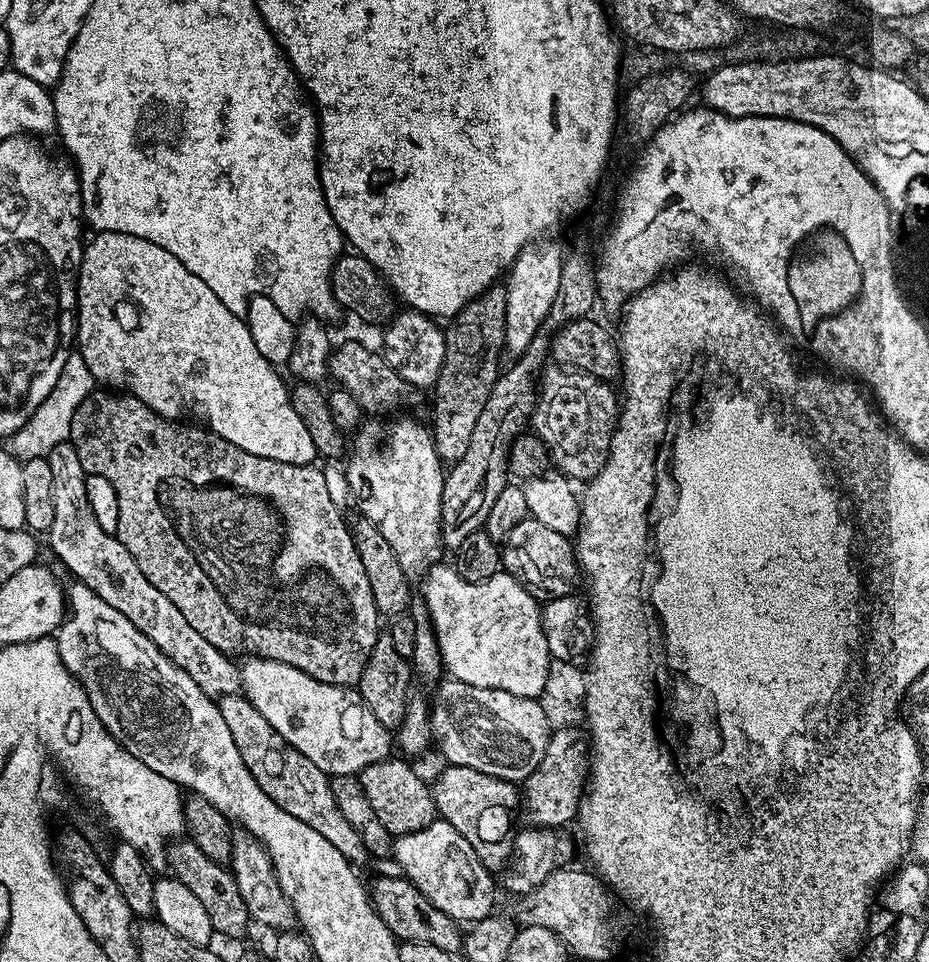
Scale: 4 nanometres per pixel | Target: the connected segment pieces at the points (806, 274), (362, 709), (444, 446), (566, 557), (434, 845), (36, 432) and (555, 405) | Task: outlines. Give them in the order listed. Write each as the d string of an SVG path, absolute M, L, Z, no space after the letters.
M831 230L821 231L810 240L812 253L800 264L800 269L791 273L792 297L800 315L800 326L804 330L815 329L826 318L849 311L855 305L862 286L862 270L855 260L850 246Z
M260 656L245 659L245 661L240 668L243 695L258 710L258 714L262 714L262 718L266 718L266 722L270 722L270 726L274 726L274 730L282 734L282 738L286 738L290 746L294 746L294 750L310 758L310 762L314 762L314 766L318 766L318 770L325 772L329 778L356 776L372 763L386 760L393 755L393 733L384 728L382 722L374 718L374 714L370 714L370 710L355 687L343 688L326 682L318 682L310 678L310 674L286 662L264 660Z
M493 286L476 296L458 315L451 317L444 328L446 354L442 370L434 385L436 392L436 413L432 416L430 431L436 443L436 452L445 465L456 464L470 437L478 417L490 398L490 390L496 385L496 377L501 371L500 352L504 345L504 319L506 318L506 287Z
M527 518L514 526L502 541L502 568L521 584L548 592L549 597L570 596L574 592L572 579L578 575L576 549L573 541L558 534L558 530L550 530L550 526Z
M436 818L420 831L395 837L392 856L402 868L401 873L415 885L416 889L448 917L457 920L457 923L473 924L493 913L494 880L491 869L478 858L470 842L467 842L466 838L445 820Z
M74 350L68 356L63 371L58 376L54 388L47 395L43 403L38 406L38 410L28 419L26 426L20 428L10 438L10 451L21 463L29 461L30 458L46 458L54 446L67 443L71 439L74 414L77 413L78 406L88 396L95 391L96 381L90 374L86 366L85 359L82 358L78 350Z
M567 366L551 367L543 369L542 379L539 381L538 399L535 401L530 417L531 427L548 449L551 463L563 475L576 482L591 481L600 473L600 467L608 459L608 446L612 440L613 427L618 419L617 393L616 396L612 393L613 385L609 381L600 380L589 372L578 372Z

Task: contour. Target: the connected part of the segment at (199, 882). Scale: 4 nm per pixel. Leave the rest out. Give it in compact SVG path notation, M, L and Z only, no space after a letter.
M180 838L175 841L167 849L166 864L170 869L171 875L182 882L182 886L186 886L191 892L198 897L198 902L202 902L203 908L206 909L206 914L210 914L210 922L212 923L213 933L224 936L244 936L248 932L248 924L250 925L250 917L246 910L246 902L242 902L242 893L238 891L238 882L232 877L231 871L225 865L214 862L214 858L198 850L198 846L191 838Z

